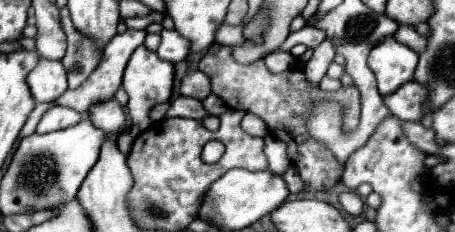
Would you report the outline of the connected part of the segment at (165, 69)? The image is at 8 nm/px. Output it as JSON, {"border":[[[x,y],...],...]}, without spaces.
{"border":[[[138,46],[124,70],[124,90],[130,96],[128,102],[128,110],[130,110],[130,118],[134,124],[140,126],[140,130],[146,130],[152,120],[148,118],[148,110],[156,104],[156,102],[168,102],[172,96],[172,88],[174,88],[174,64],[172,62],[164,62],[158,58],[156,52],[148,50],[146,46]]]}

